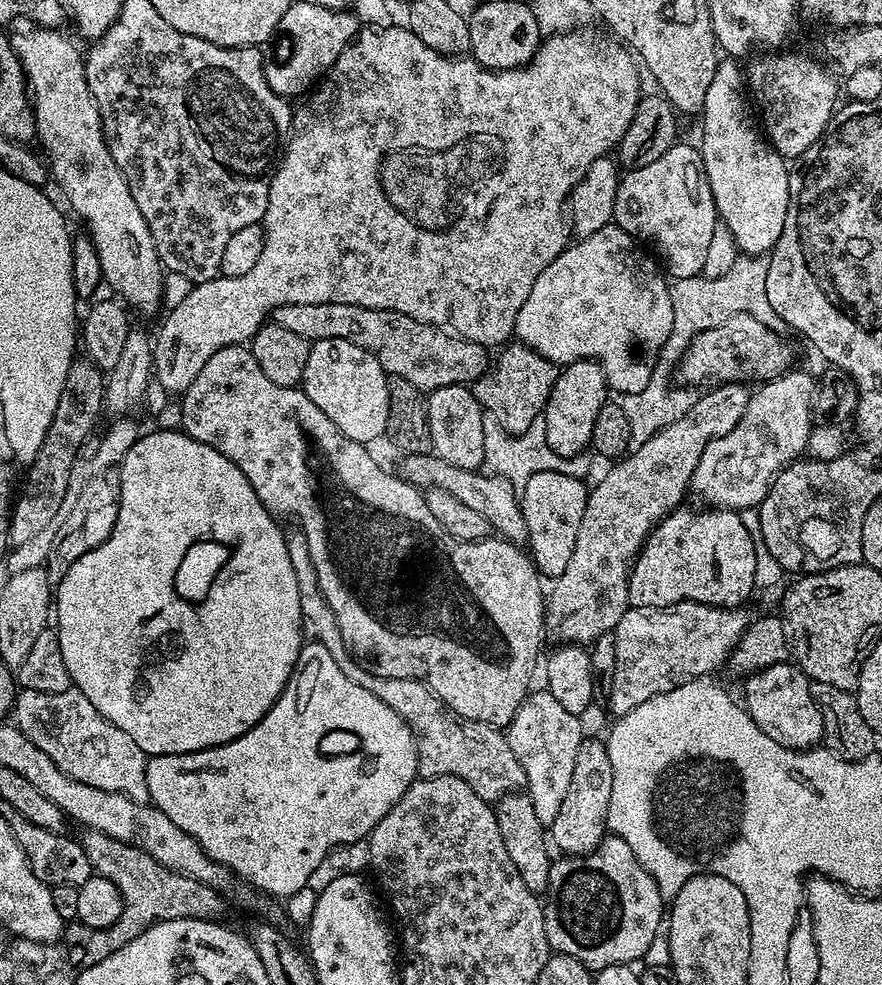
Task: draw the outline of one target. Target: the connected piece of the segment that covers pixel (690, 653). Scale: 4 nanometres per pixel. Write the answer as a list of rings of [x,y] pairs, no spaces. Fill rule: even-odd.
[[[683,600],[661,608],[629,607],[626,614],[618,622],[616,631],[616,661],[614,674],[608,688],[608,708],[613,717],[619,718],[635,712],[638,706],[646,702],[646,698],[666,694],[678,686],[691,680],[699,680],[712,674],[720,663],[727,661],[740,641],[740,635],[748,629],[750,616],[744,613],[743,607],[719,608],[693,600]]]

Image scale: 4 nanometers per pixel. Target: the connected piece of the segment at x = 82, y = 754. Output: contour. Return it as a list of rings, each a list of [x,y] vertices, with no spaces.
[[[71,687],[62,690],[62,694],[42,694],[38,690],[20,688],[16,693],[14,705],[14,723],[17,728],[42,750],[48,754],[58,770],[62,770],[70,778],[78,782],[86,782],[86,786],[94,786],[107,792],[123,792],[139,804],[148,800],[146,786],[146,766],[148,761],[144,751],[126,734],[118,730],[98,710],[86,694]]]

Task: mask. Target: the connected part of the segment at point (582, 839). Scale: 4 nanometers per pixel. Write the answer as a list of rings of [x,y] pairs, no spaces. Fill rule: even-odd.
[[[585,737],[579,744],[577,757],[574,758],[573,777],[570,778],[570,786],[566,790],[566,798],[562,802],[562,810],[558,810],[558,818],[550,825],[550,840],[561,849],[561,853],[570,856],[586,856],[593,852],[606,835],[608,823],[608,807],[610,806],[610,790],[614,790],[613,765],[607,745],[600,739]]]

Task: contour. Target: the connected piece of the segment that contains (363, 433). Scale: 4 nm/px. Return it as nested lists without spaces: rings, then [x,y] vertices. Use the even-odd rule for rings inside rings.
[[[326,338],[315,341],[308,349],[302,390],[346,438],[368,446],[388,430],[388,377],[378,358],[362,350],[362,346],[354,346],[354,342],[342,338]]]

